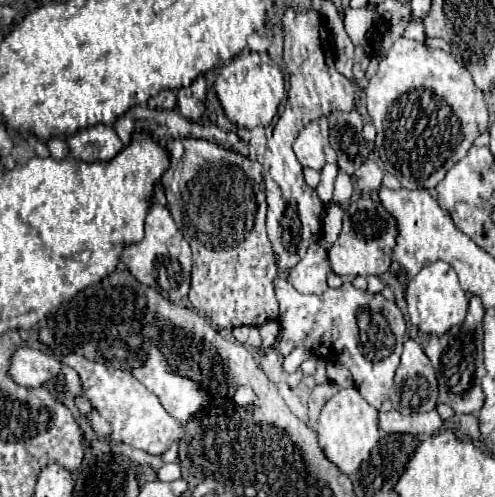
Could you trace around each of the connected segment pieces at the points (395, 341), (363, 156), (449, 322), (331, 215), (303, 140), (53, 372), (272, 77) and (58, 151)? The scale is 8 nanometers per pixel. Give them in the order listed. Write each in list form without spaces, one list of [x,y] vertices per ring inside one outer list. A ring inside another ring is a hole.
[[[284,277],[274,281],[280,311],[284,309],[284,335],[280,335],[278,351],[286,357],[294,347],[314,349],[324,359],[334,359],[344,365],[354,379],[356,389],[374,407],[380,409],[382,401],[394,385],[394,373],[400,365],[406,321],[396,303],[384,299],[380,293],[358,291],[346,281],[338,289],[328,289],[322,295],[298,293]]]
[[[358,109],[332,111],[328,115],[328,143],[336,151],[336,163],[352,179],[356,169],[368,159],[370,149],[362,137],[364,117]]]
[[[434,261],[426,265],[416,277],[408,281],[406,303],[408,303],[408,313],[412,323],[422,333],[432,333],[432,335],[444,335],[452,325],[462,323],[468,311],[468,297],[458,283],[458,275],[444,261]]]
[[[330,203],[322,211],[322,235],[326,243],[334,243],[340,229],[342,229],[342,217],[344,217],[344,207],[338,203]]]
[[[318,121],[308,123],[296,137],[294,141],[294,153],[300,161],[302,167],[312,167],[316,171],[320,171],[324,167],[324,145],[326,139],[320,133]]]
[[[20,347],[14,357],[12,357],[12,365],[10,365],[10,377],[24,387],[42,387],[44,383],[48,383],[50,379],[56,377],[64,377],[72,397],[76,397],[82,389],[80,377],[78,373],[68,367],[62,365],[58,359],[38,351],[38,349],[30,349],[30,347]]]
[[[244,51],[238,57],[234,57],[228,65],[224,65],[216,77],[214,89],[224,107],[226,117],[232,123],[246,129],[270,125],[272,117],[278,113],[280,101],[286,95],[282,69],[270,59],[268,53],[254,53],[254,51]]]
[[[54,135],[54,137],[50,137],[50,139],[46,141],[46,145],[48,145],[52,157],[56,157],[56,159],[66,159],[66,157],[68,157],[68,147],[66,147],[66,143],[64,143],[64,137]]]

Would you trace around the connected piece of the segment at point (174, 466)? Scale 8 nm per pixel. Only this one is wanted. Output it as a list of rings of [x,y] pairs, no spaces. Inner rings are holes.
[[[166,463],[158,471],[158,479],[160,481],[176,481],[176,479],[180,479],[180,465],[178,463]]]

